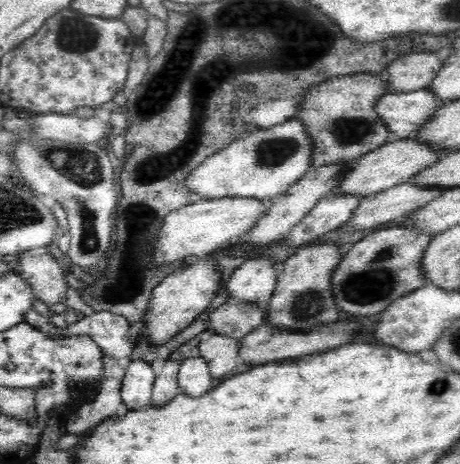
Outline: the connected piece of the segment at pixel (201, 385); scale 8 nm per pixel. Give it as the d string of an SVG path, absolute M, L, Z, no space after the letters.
M199 356L183 359L177 375L181 392L188 396L202 396L218 383L211 378L207 363Z

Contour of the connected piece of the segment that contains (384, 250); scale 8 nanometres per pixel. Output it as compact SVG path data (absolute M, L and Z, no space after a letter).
M397 222L397 226L370 233L351 244L330 276L335 306L347 315L370 316L378 314L393 300L422 288L427 280L422 273L421 260L432 238L434 234Z

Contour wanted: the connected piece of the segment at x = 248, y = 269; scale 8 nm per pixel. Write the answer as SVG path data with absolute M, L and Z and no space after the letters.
M248 258L230 275L226 284L228 301L259 304L260 308L267 308L280 267L269 258Z

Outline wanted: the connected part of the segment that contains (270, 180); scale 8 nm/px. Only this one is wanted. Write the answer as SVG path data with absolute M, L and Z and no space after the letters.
M298 120L260 129L244 135L204 160L184 184L200 198L257 198L270 200L297 183L310 170L313 140L306 127Z

